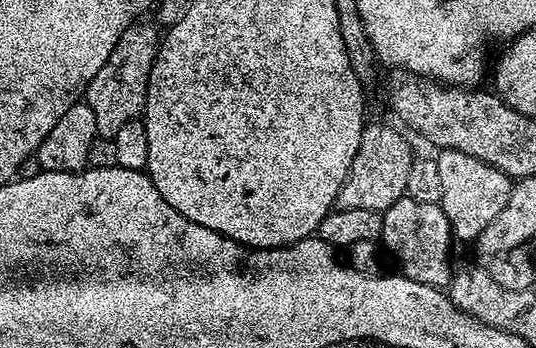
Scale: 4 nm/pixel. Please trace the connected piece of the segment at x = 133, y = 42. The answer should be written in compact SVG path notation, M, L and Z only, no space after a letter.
M147 22L131 24L121 34L117 46L113 46L113 54L105 58L105 66L97 70L97 78L89 82L85 93L85 103L93 110L97 118L97 130L103 138L113 138L125 122L142 117L143 107L147 101L149 74L155 61L155 53L161 43L160 33L155 33Z

